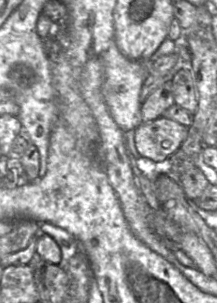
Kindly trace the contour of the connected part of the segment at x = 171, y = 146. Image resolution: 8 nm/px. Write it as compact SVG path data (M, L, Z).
M159 117L141 123L134 130L134 142L138 153L153 162L163 162L174 154L188 135L188 127L173 120Z

